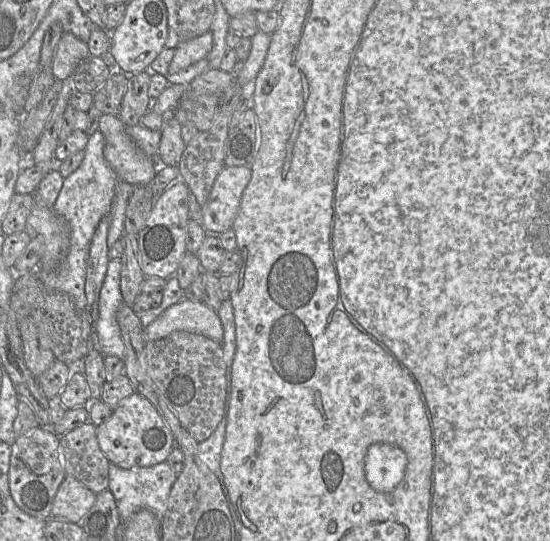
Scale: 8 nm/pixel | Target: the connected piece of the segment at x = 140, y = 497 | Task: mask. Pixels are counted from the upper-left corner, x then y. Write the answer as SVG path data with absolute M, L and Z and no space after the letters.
M167 461L150 467L133 469L123 469L110 463L108 489L115 498L120 523L124 523L133 514L142 509L150 510L161 521L167 510L170 491L177 476L178 474Z

